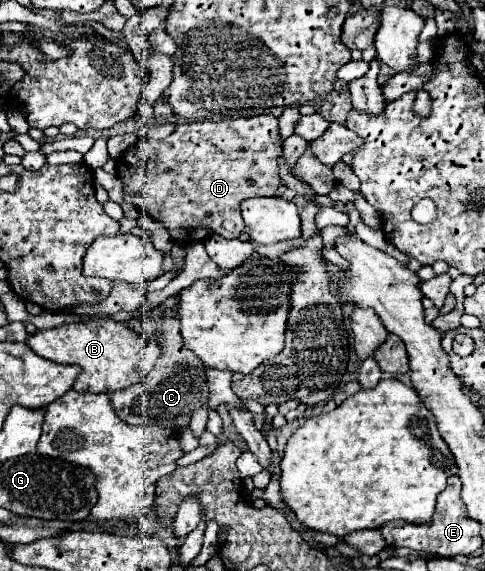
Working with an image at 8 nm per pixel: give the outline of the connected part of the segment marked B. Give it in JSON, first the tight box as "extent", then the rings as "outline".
{"extent":[26,319,144,393],"outline":[[[88,319],[80,323],[64,323],[60,327],[52,327],[46,331],[36,331],[26,339],[26,345],[34,349],[44,359],[52,359],[56,363],[76,363],[82,367],[82,373],[76,379],[76,391],[80,393],[106,393],[116,389],[126,389],[138,383],[142,377],[138,375],[136,363],[140,359],[140,351],[144,341],[126,325],[112,319]]]}

